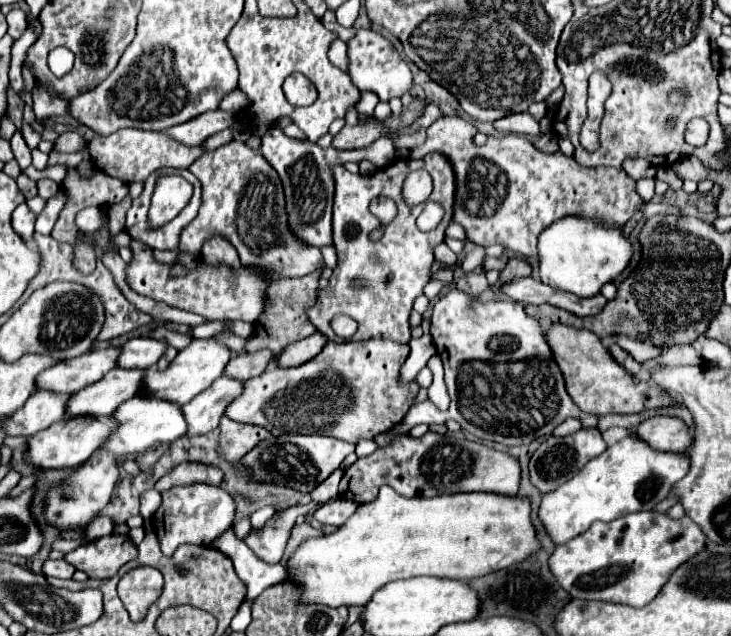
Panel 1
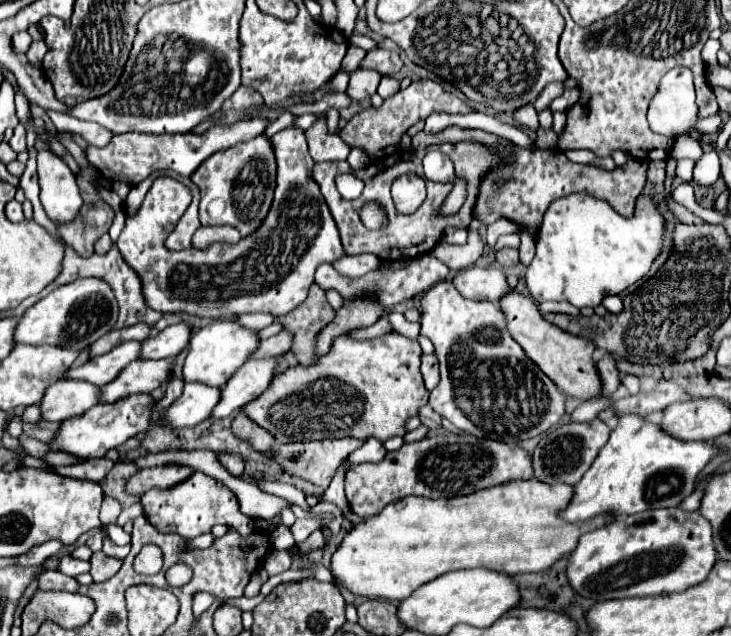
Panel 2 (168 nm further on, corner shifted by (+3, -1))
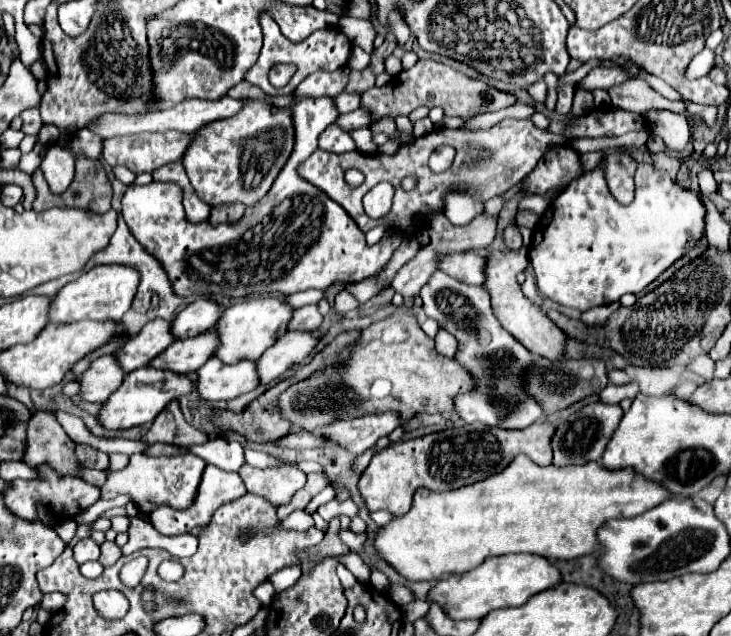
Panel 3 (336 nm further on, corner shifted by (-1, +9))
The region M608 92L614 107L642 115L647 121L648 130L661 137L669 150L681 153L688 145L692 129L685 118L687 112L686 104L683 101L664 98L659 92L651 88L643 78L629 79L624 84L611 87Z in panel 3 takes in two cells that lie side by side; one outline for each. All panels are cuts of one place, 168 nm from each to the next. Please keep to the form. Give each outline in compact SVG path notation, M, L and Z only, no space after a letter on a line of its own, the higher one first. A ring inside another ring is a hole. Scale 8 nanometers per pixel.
M643 78L629 79L624 84L611 87L608 92L614 107L642 116L654 109L669 110L683 115L687 113L686 104L683 101L664 98L659 92L651 88Z
M649 110L643 115L647 128L662 138L669 150L681 153L689 143L690 129L685 115L669 110Z

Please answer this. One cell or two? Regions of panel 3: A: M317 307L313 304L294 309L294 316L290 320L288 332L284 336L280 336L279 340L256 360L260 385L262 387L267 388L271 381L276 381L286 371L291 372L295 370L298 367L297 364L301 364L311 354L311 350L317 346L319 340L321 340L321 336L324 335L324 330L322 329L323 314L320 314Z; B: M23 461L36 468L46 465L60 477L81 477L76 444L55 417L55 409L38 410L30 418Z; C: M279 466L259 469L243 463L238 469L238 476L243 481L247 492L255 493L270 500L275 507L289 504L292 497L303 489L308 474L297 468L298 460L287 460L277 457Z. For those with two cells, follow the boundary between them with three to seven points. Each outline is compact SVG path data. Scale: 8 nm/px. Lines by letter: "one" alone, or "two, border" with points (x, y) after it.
A: two, border (321, 328), (296, 328), (290, 330)
B: one
C: one

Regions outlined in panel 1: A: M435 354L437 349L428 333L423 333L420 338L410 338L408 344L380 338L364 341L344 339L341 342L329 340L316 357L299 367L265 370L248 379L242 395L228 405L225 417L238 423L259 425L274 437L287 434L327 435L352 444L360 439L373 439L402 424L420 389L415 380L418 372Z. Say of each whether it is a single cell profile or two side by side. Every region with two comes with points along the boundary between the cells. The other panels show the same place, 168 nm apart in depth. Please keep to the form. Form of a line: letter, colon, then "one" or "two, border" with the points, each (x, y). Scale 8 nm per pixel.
A: two, border (408, 344), (410, 350), (400, 367), (400, 378), (406, 382), (415, 380)

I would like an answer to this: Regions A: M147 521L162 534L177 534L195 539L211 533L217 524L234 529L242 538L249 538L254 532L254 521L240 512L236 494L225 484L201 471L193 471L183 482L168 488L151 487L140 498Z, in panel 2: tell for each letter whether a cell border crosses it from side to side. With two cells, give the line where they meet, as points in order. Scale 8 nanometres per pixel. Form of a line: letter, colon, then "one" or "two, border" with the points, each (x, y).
A: one

